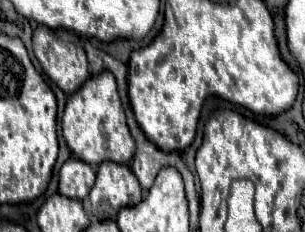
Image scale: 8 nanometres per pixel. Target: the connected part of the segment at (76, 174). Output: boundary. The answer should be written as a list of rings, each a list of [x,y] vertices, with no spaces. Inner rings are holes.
[[[70,158],[64,162],[60,170],[60,194],[76,200],[84,200],[94,186],[96,174],[94,168],[78,158]]]

